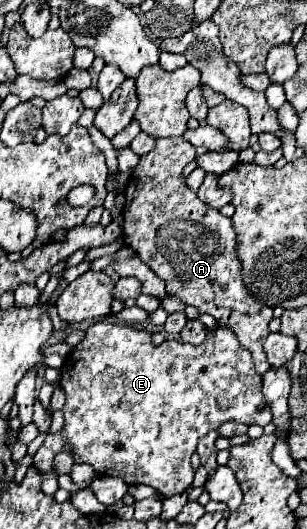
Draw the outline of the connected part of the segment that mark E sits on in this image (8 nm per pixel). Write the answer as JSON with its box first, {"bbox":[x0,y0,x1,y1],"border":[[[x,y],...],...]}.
{"bbox":[33,323,271,497],"border":[[[95,323],[87,329],[85,339],[67,355],[63,367],[61,367],[61,379],[59,385],[65,391],[65,405],[63,405],[63,429],[59,433],[51,433],[45,437],[43,445],[39,447],[39,451],[33,455],[33,465],[43,473],[43,475],[51,475],[55,473],[53,461],[55,455],[63,453],[65,447],[71,447],[71,457],[75,459],[75,463],[89,463],[99,475],[109,475],[109,477],[121,477],[127,485],[149,485],[153,489],[157,489],[163,497],[175,495],[175,493],[183,493],[191,481],[193,481],[193,469],[191,469],[191,455],[195,453],[197,441],[201,437],[207,435],[207,431],[213,431],[219,423],[225,423],[229,419],[235,419],[239,423],[245,425],[267,425],[271,423],[271,409],[267,407],[263,395],[261,395],[261,375],[255,373],[255,367],[251,363],[251,353],[247,349],[243,349],[235,337],[235,333],[229,327],[217,325],[213,331],[207,333],[207,339],[201,345],[189,345],[189,343],[179,343],[179,341],[163,341],[161,345],[153,345],[151,343],[151,333],[145,329],[135,329],[135,327],[127,327],[121,323]]]}

